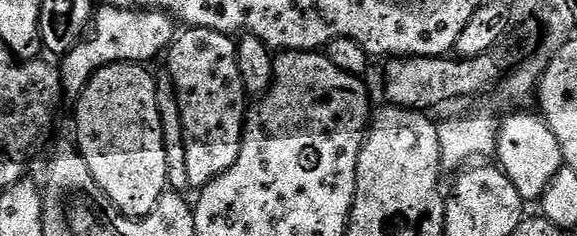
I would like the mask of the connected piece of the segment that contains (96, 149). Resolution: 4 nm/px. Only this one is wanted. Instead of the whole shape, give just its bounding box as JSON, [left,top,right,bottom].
[74,63,168,219]

